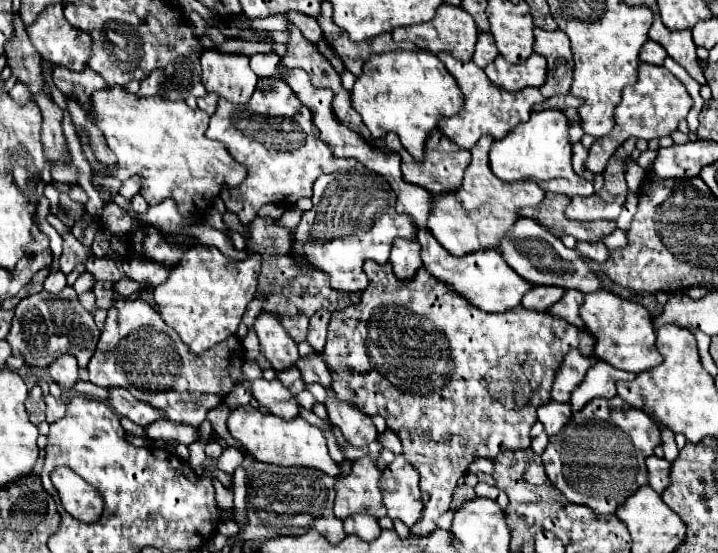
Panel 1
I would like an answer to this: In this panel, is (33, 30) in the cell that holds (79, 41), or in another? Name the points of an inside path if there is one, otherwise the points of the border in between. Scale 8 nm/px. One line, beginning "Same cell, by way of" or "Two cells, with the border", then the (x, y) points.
Same cell, by way of (66, 40)

